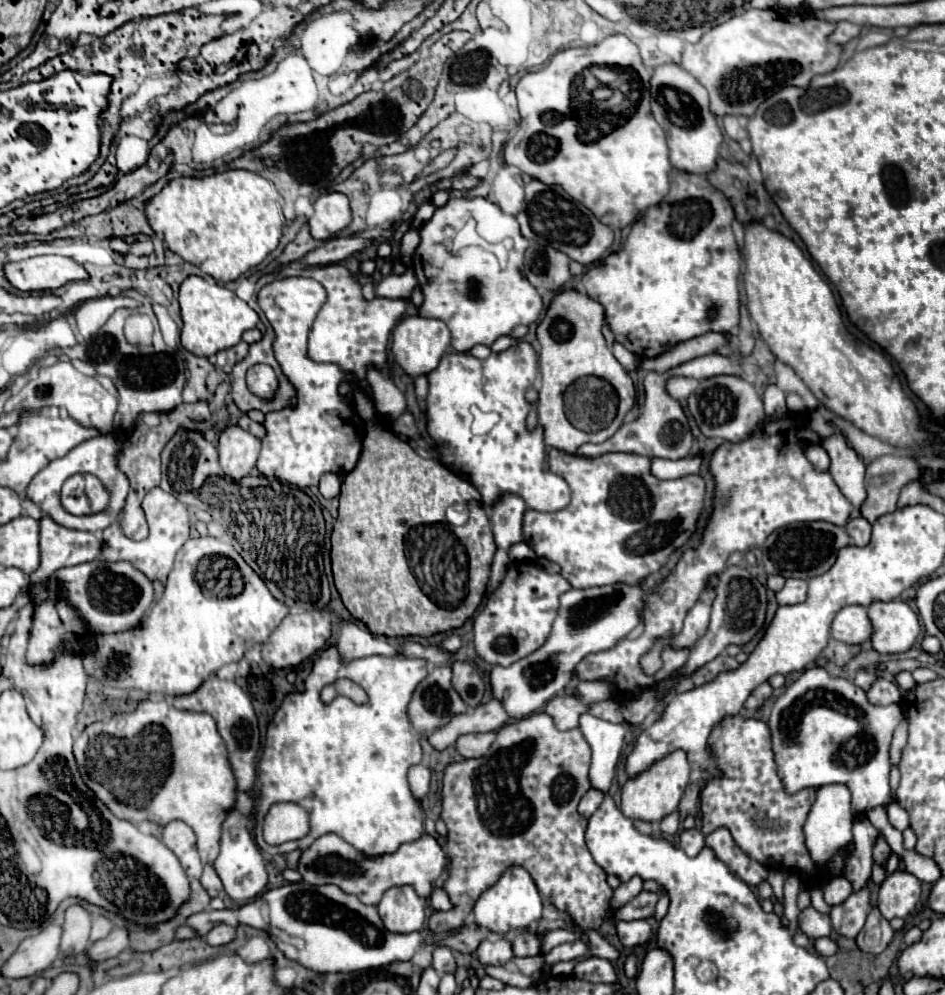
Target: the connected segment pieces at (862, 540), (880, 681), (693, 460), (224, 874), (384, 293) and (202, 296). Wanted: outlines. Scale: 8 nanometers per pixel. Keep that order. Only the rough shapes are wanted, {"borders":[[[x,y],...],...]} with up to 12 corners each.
{"borders":[[[851,519],[845,529],[853,545],[863,547],[871,539],[871,523]],[[877,677],[867,697],[873,705],[901,701],[895,681]],[[655,457],[651,473],[657,479],[677,479],[699,473],[699,457],[679,461]],[[237,809],[223,823],[215,871],[239,903],[259,897],[267,871]],[[403,275],[383,277],[375,293],[389,299],[409,299],[417,277]],[[183,281],[181,345],[211,357],[259,315],[231,289]]]}

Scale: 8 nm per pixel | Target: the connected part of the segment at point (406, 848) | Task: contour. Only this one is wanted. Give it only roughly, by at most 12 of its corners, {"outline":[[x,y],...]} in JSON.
{"outline":[[327,833],[303,851],[309,885],[377,905],[395,885],[429,897],[449,859],[431,835],[371,859]]}

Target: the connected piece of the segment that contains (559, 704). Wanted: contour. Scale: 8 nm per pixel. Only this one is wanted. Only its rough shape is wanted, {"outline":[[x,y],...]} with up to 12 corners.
{"outline":[[557,695],[545,713],[559,731],[579,725],[589,707],[573,695]]}

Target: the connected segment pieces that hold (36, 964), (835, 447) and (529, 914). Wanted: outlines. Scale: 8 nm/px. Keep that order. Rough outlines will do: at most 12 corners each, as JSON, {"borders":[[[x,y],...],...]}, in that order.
{"borders":[[[47,925],[23,939],[3,965],[3,977],[43,973],[59,953],[61,927]],[[841,433],[823,439],[829,471],[859,509],[867,497],[863,459]],[[507,869],[477,899],[479,927],[531,927],[543,903],[525,869]]]}

